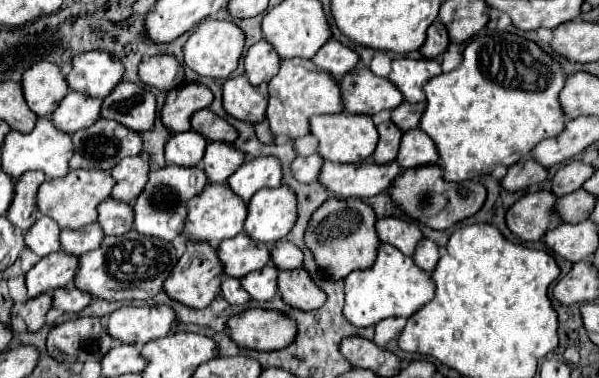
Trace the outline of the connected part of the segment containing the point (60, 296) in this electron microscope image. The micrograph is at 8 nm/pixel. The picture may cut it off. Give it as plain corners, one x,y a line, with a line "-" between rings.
64,286
64,288
56,288
52,292
54,296
54,308
60,308
64,312
80,312
84,310
92,300
94,296
84,292
84,290
78,290
76,286

